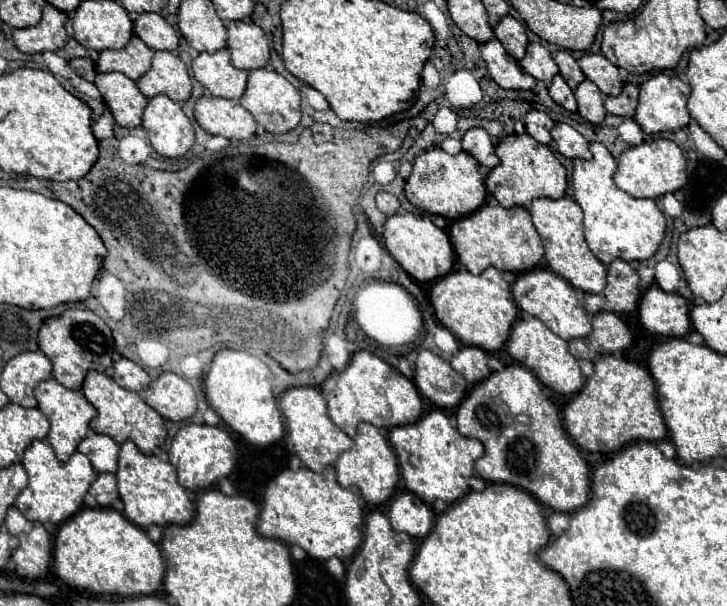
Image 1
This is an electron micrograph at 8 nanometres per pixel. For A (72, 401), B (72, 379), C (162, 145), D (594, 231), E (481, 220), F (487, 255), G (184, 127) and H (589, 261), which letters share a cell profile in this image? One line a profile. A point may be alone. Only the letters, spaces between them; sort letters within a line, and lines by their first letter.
A
B
C G
D
E F
H

